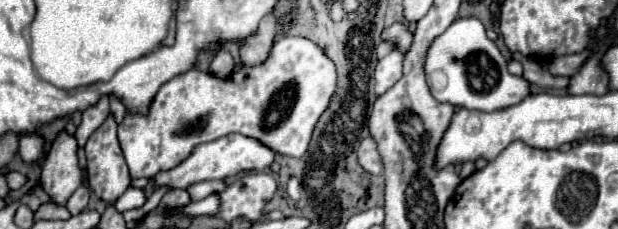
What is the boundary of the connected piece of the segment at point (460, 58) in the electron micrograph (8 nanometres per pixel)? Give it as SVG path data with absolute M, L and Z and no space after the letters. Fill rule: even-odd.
M457 18L431 42L425 58L425 76L437 102L447 102L469 110L493 112L511 104L519 104L519 100L529 94L529 82L509 74L507 60L497 44L487 38L483 22L477 18ZM469 56L473 56L473 62L467 62Z

